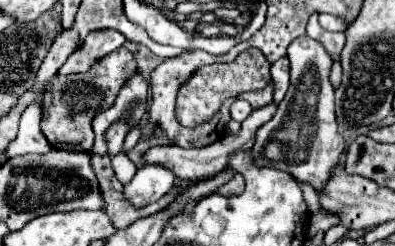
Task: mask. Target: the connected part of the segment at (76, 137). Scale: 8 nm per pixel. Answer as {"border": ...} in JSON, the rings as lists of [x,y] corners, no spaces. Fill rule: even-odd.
{"border":[[[117,48],[111,54],[103,56],[93,64],[91,70],[83,74],[71,74],[71,76],[55,76],[49,84],[57,88],[57,100],[53,100],[53,108],[45,112],[45,120],[41,122],[41,130],[49,144],[57,150],[83,150],[89,152],[93,148],[93,118],[111,108],[121,86],[137,72],[137,64],[133,54],[127,48]]]}

